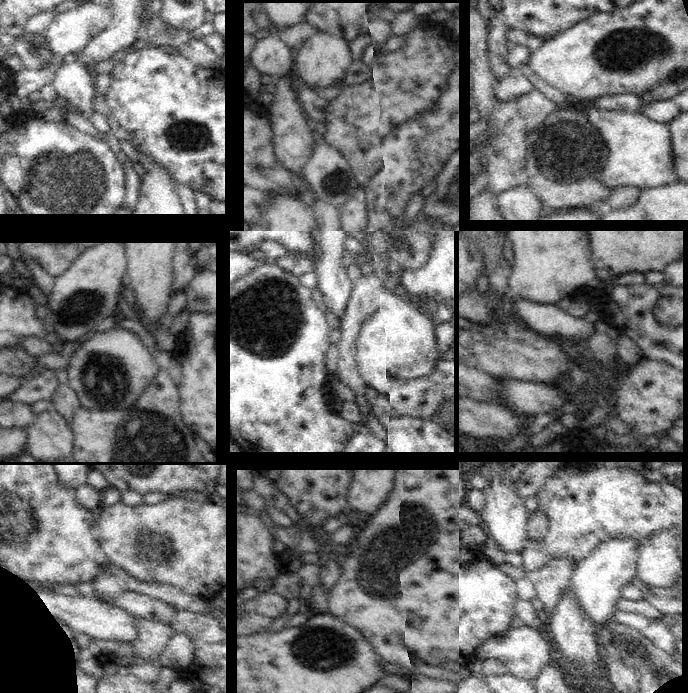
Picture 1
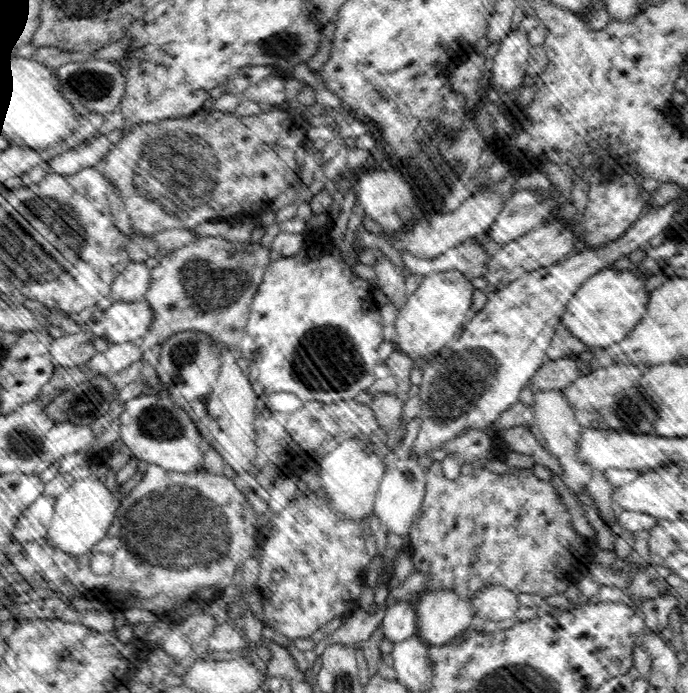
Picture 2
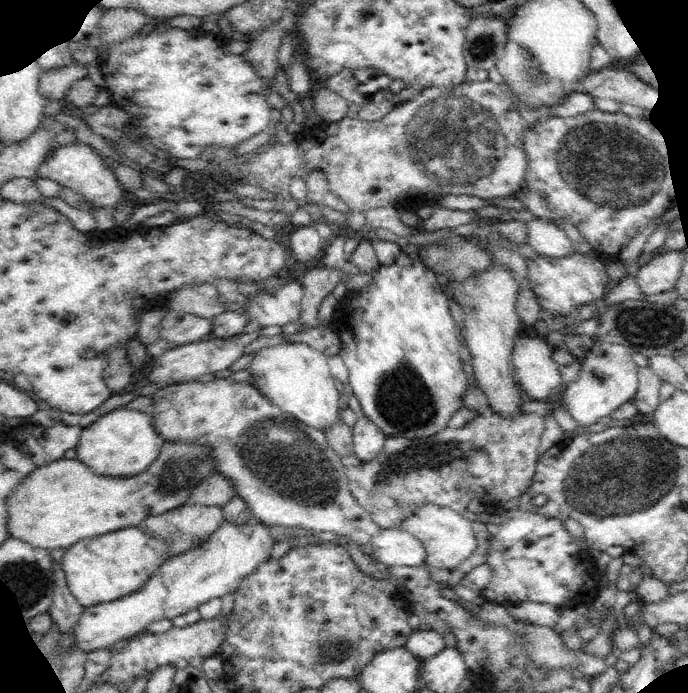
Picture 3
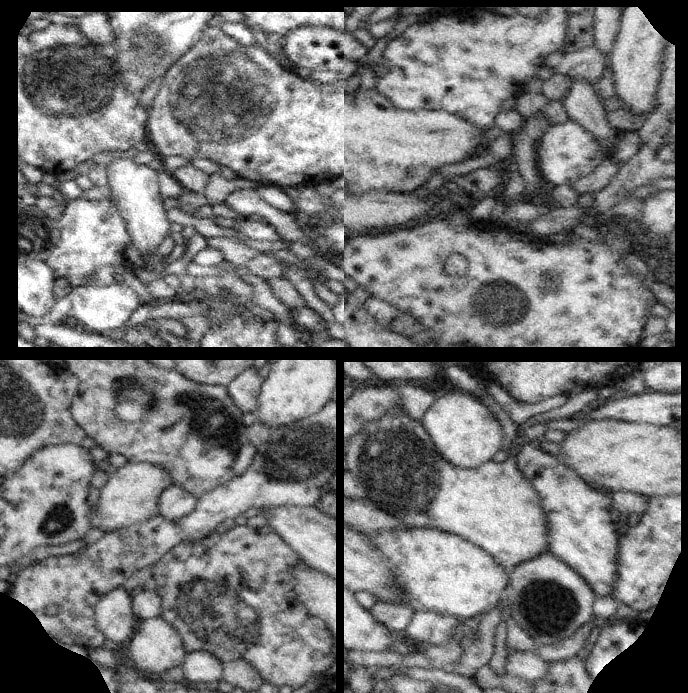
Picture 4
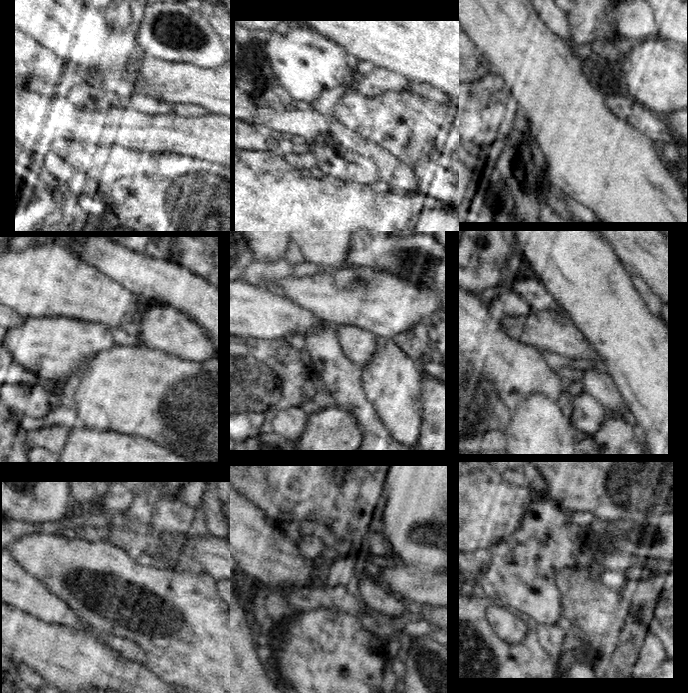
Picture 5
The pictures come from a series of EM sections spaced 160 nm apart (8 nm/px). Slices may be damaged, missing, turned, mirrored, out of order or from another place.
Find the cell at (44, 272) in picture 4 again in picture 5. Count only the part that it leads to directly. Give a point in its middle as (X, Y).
(636, 18)

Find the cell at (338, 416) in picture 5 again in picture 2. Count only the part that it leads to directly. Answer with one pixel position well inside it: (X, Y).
(411, 660)

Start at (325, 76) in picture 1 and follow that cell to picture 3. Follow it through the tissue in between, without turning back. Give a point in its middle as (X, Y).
(392, 674)

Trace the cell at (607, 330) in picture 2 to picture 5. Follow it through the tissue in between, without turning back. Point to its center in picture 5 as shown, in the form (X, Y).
(166, 328)

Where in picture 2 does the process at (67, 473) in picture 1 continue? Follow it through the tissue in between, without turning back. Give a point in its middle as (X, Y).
(129, 287)

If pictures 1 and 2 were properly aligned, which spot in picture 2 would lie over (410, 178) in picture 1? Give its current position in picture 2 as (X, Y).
(483, 433)

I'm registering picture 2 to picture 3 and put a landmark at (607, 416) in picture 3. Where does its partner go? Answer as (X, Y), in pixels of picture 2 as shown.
(153, 465)

